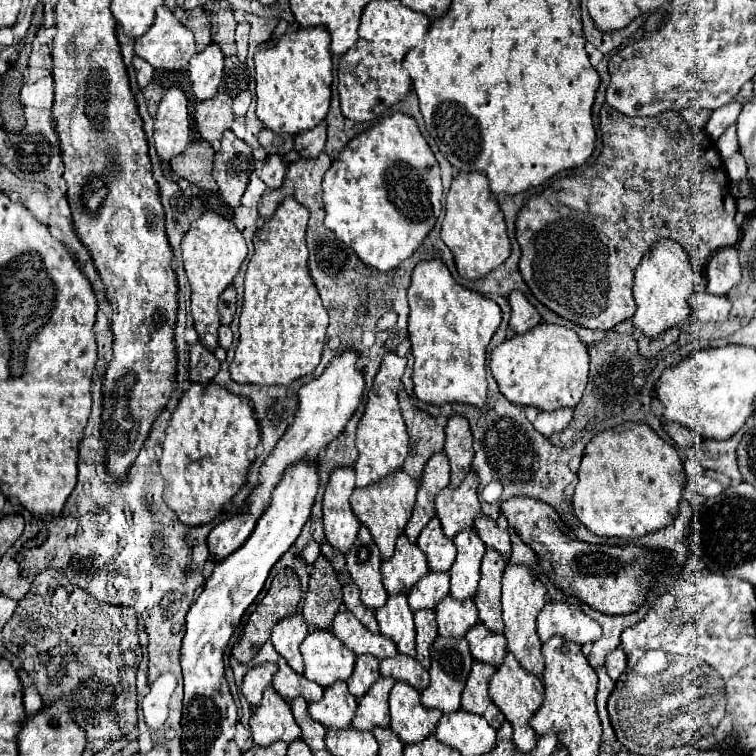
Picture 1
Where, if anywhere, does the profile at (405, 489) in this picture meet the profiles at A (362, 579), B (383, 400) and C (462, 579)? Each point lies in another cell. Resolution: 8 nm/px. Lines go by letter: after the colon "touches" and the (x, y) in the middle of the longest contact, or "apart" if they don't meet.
A: touches (374, 541)
B: touches (380, 481)
C: apart

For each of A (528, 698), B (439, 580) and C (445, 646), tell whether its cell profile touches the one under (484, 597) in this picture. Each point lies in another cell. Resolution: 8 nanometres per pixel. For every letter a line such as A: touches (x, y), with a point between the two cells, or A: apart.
A: apart
B: apart
C: apart

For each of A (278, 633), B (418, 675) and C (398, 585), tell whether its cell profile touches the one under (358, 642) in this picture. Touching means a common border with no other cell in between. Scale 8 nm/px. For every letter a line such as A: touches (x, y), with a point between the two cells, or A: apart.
A: apart
B: touches (389, 657)
C: apart

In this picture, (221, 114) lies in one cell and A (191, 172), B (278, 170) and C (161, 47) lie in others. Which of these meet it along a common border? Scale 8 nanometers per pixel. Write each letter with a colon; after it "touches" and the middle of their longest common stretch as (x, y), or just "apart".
A: touches (209, 143)
B: apart
C: apart

